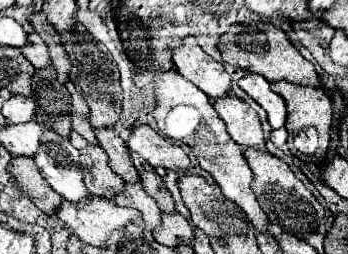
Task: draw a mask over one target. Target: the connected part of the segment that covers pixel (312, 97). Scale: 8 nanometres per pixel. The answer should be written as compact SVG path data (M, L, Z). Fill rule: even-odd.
M278 81L278 83L272 83L272 89L286 101L286 107L288 107L288 123L286 123L286 129L290 133L288 137L288 147L290 151L300 157L304 163L314 163L316 167L320 167L326 159L326 151L328 151L328 145L330 145L330 125L332 125L332 107L330 107L330 97L324 93L324 89L316 89L316 87L304 87L304 85L296 85L296 83L290 83L290 81ZM304 127L316 127L318 129L318 135L320 135L320 145L318 145L318 151L312 155L312 157L304 157L302 153L298 153L292 145L294 137L298 135L300 129Z

